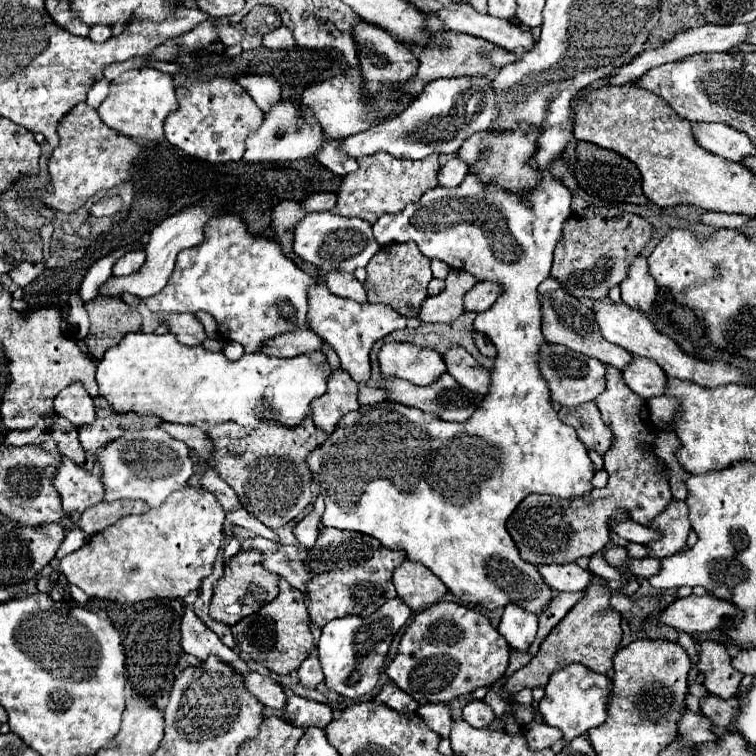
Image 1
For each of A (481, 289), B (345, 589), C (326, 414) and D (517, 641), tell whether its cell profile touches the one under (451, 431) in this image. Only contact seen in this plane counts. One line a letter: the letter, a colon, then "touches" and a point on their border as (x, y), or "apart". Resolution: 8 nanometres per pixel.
A: touches (498, 295)
B: touches (368, 536)
C: touches (341, 418)
D: touches (521, 608)

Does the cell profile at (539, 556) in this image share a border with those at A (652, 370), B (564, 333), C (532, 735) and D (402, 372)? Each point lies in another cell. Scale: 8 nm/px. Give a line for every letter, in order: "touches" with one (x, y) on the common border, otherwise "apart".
A: touches (631, 388)
B: touches (614, 366)
C: apart
D: apart

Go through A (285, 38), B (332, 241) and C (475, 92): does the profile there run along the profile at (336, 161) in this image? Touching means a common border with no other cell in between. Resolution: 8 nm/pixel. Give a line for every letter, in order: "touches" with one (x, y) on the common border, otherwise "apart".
A: apart
B: apart
C: touches (346, 153)

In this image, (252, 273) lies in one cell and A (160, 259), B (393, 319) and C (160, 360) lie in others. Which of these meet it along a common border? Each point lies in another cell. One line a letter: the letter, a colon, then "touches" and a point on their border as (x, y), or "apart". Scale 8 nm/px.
A: touches (180, 252)
B: touches (308, 303)
C: touches (252, 352)

